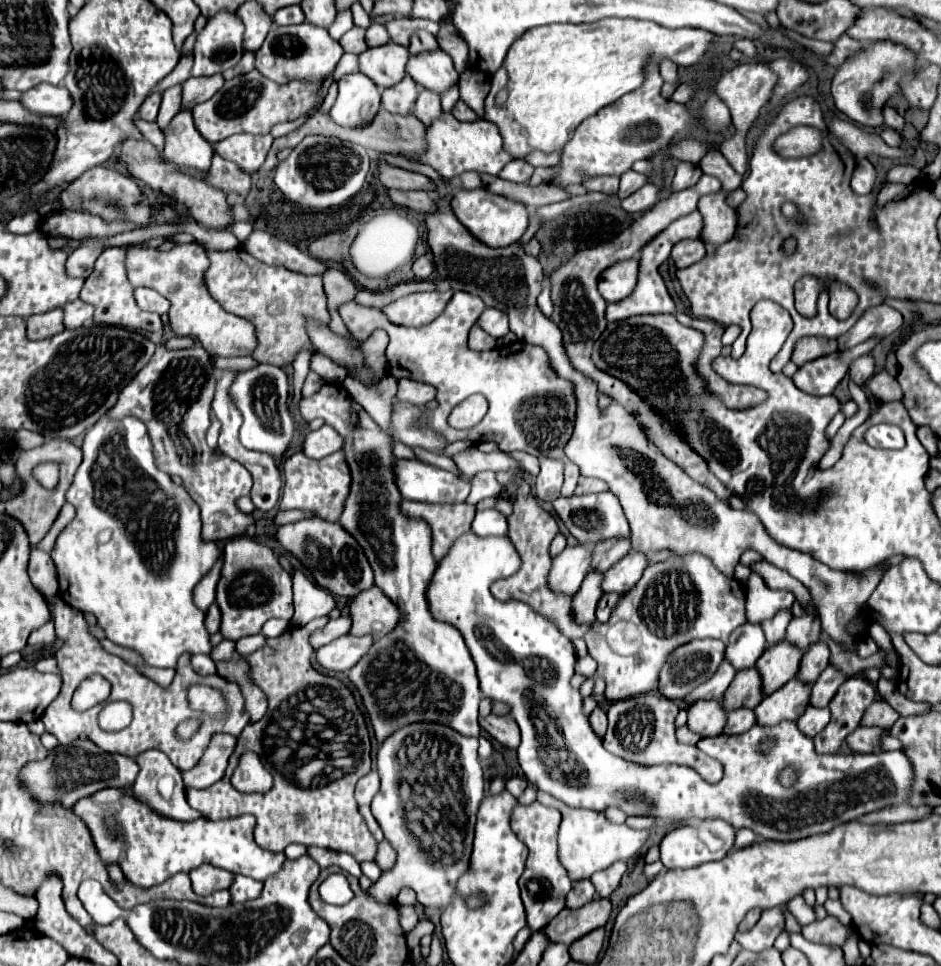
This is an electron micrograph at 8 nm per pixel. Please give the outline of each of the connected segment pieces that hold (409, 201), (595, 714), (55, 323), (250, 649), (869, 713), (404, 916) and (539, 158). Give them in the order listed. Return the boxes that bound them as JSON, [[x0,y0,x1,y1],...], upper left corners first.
[[389,190,437,214],[589,706,607,738],[25,310,63,340],[235,634,265,656],[861,700,899,730],[397,906,419,932],[525,152,561,166]]

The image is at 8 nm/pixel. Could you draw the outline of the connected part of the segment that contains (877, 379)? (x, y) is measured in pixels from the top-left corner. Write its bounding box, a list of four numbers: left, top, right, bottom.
[867,370,903,402]

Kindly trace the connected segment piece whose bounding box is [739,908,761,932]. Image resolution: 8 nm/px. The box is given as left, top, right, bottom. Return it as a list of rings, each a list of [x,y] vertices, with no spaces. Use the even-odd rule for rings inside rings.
[[[753,908],[751,912],[747,912],[747,916],[743,918],[743,922],[739,924],[739,932],[745,932],[745,930],[751,930],[751,928],[753,928],[753,926],[757,924],[759,916],[761,916],[761,910],[759,910],[759,908]]]

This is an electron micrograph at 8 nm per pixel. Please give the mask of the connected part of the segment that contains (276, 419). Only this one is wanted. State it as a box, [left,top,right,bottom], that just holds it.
[229,364,295,456]

